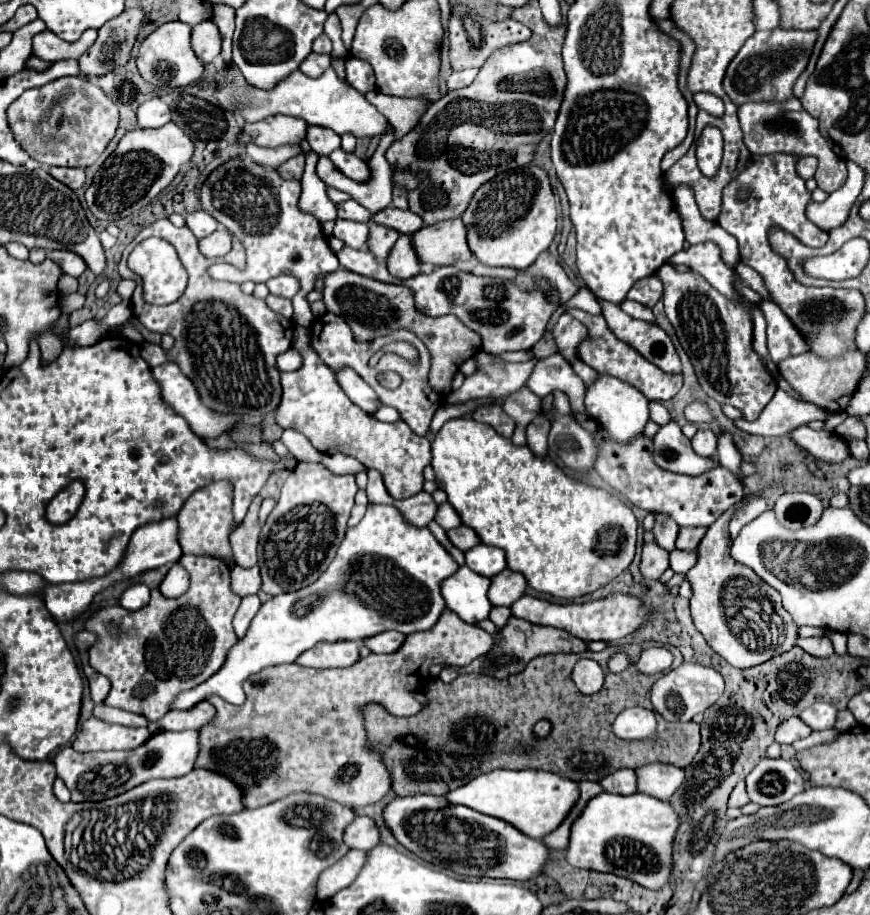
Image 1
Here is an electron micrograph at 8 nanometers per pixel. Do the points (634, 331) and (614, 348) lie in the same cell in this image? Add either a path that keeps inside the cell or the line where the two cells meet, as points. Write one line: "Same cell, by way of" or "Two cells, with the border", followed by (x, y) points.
Two cells, with the border (602, 315), (605, 317), (611, 332), (619, 340), (635, 348), (649, 362), (659, 366), (666, 373), (681, 373)

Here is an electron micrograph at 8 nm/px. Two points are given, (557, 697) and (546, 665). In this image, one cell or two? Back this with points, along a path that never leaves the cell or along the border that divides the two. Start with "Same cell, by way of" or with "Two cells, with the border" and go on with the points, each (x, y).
Same cell, by way of (551, 681)

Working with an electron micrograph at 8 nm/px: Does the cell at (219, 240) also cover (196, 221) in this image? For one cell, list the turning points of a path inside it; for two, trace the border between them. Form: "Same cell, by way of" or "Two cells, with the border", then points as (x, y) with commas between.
Two cells, with the border (198, 239), (209, 236), (209, 234), (212, 234), (221, 226)

